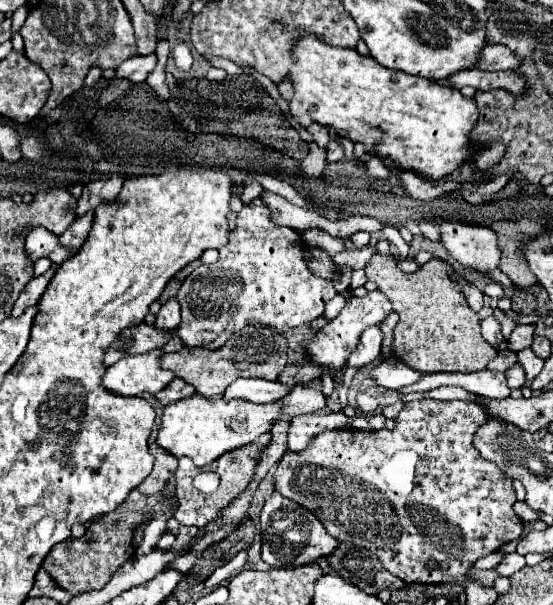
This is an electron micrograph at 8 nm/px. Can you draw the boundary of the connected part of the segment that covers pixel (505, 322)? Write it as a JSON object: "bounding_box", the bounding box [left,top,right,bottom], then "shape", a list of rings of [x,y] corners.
{"bounding_box":[493,309,516,342],"shape":[[[495,309],[493,316],[499,321],[501,328],[502,328],[502,334],[506,342],[508,342],[509,337],[516,327],[516,323],[513,320],[513,318],[507,317],[501,310]]]}

